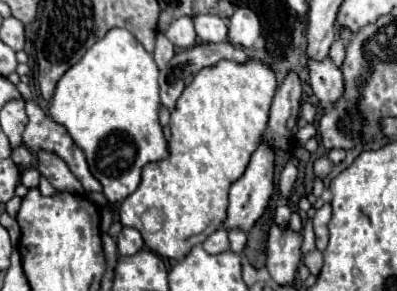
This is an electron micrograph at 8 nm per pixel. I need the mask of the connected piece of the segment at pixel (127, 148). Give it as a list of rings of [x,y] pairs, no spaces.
[[[111,29],[101,41],[97,41],[85,57],[75,63],[57,83],[51,99],[49,115],[55,123],[63,125],[73,143],[85,153],[93,177],[103,185],[103,195],[111,205],[121,203],[133,193],[141,181],[141,169],[149,161],[169,157],[169,147],[159,123],[159,69],[143,45],[127,29]]]

